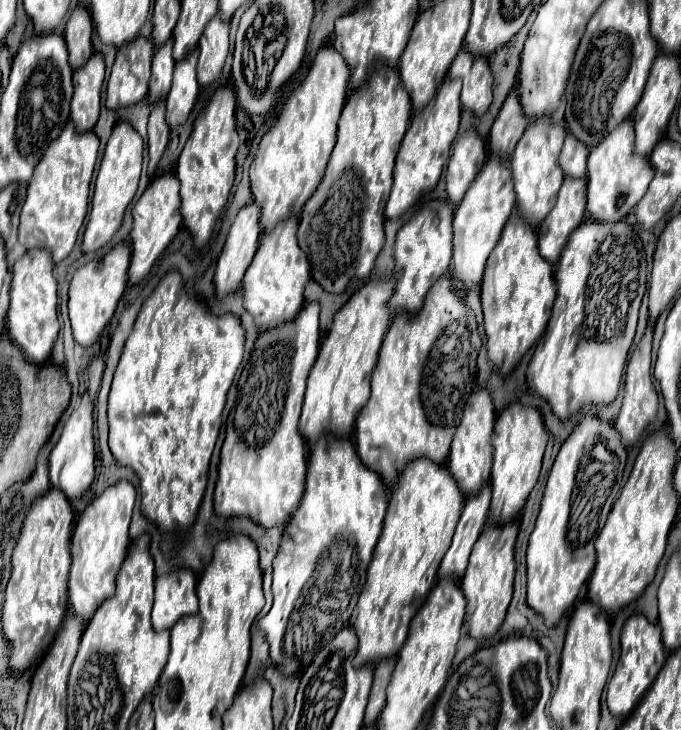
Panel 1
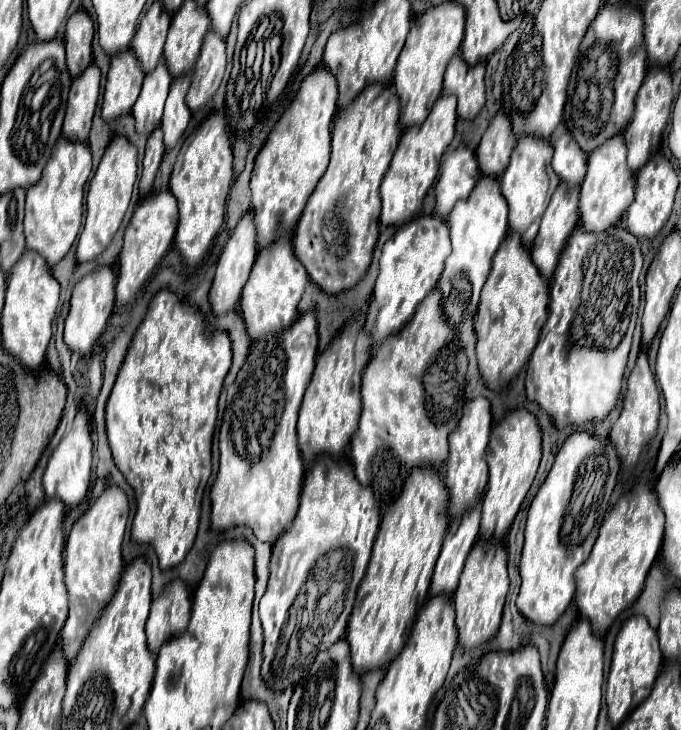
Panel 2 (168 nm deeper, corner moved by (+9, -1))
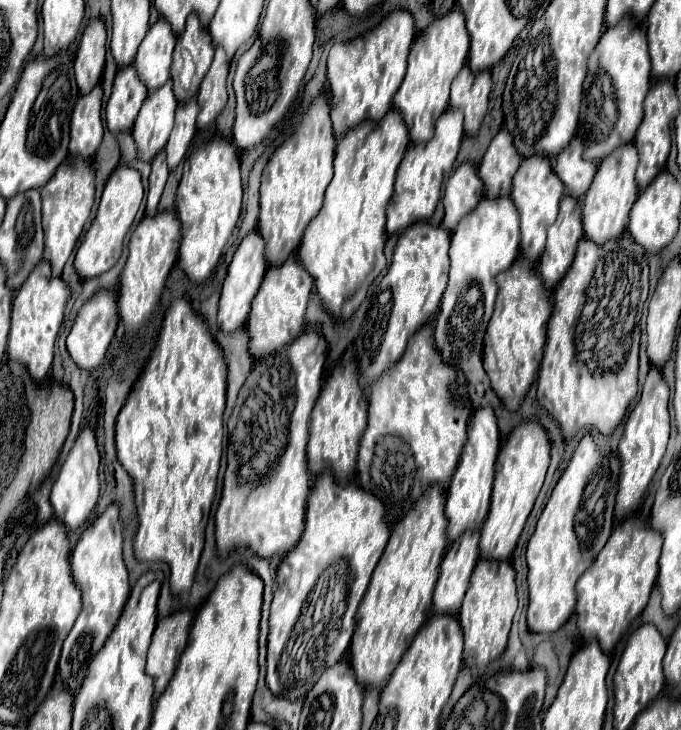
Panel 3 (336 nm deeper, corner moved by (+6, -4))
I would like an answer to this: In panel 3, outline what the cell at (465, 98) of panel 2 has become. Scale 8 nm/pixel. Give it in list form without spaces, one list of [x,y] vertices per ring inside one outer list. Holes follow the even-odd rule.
[[[482,71],[476,75],[474,85],[470,89],[470,99],[464,105],[464,131],[468,135],[476,135],[480,123],[488,111],[488,97],[490,97],[490,71]]]

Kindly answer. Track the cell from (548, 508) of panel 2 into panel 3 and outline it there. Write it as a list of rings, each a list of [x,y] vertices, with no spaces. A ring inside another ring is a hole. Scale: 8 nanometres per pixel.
[[[584,435],[564,469],[562,477],[558,479],[538,523],[536,531],[528,541],[526,549],[526,563],[528,563],[528,629],[534,633],[552,633],[558,631],[568,617],[574,611],[576,605],[576,581],[578,577],[588,569],[588,565],[594,561],[596,551],[590,545],[590,549],[582,551],[578,537],[574,533],[574,517],[582,499],[584,485],[592,471],[602,463],[602,455],[592,441],[590,435]]]

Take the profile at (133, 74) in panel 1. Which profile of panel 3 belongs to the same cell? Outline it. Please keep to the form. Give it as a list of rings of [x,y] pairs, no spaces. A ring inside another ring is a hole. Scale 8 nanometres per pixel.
[[[128,65],[126,69],[118,71],[114,79],[112,95],[106,103],[106,125],[114,135],[132,129],[140,105],[146,99],[146,93],[148,89],[138,77],[134,65]]]

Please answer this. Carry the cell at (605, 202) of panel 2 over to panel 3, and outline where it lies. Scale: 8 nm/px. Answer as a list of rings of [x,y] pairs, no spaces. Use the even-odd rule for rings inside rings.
[[[632,143],[614,149],[614,153],[604,157],[602,163],[598,165],[596,177],[584,197],[584,207],[582,207],[584,235],[596,245],[604,245],[608,239],[620,237],[620,233],[626,229],[628,213],[638,197],[638,185],[634,181],[636,165],[638,165],[638,153]]]

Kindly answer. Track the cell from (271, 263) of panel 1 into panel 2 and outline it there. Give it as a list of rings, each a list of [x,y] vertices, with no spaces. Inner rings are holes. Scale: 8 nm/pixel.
[[[279,236],[275,240],[275,246],[261,250],[259,258],[255,260],[255,270],[251,270],[251,278],[247,280],[247,286],[243,288],[243,298],[239,304],[241,316],[247,324],[249,338],[259,340],[267,334],[289,328],[299,316],[297,304],[307,284],[309,284],[309,274],[305,266],[295,258],[289,236]]]

